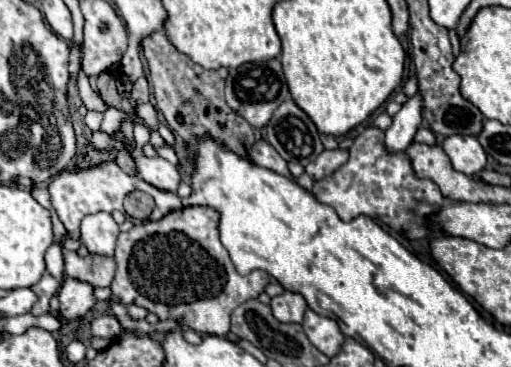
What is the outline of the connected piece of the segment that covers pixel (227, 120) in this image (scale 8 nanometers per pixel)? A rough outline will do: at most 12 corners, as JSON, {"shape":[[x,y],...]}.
{"shape":[[162,31],[142,39],[156,109],[186,143],[212,135],[248,157],[256,133]]}

